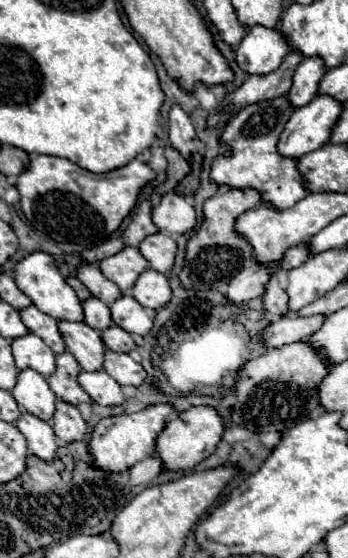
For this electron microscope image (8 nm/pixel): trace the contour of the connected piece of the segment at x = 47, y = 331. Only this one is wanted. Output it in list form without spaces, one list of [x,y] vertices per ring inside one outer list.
[[[34,305],[22,309],[20,317],[22,317],[24,325],[30,329],[30,333],[36,333],[56,355],[66,351],[66,343],[64,343],[60,331],[58,331],[58,321],[56,319],[38,311]]]

